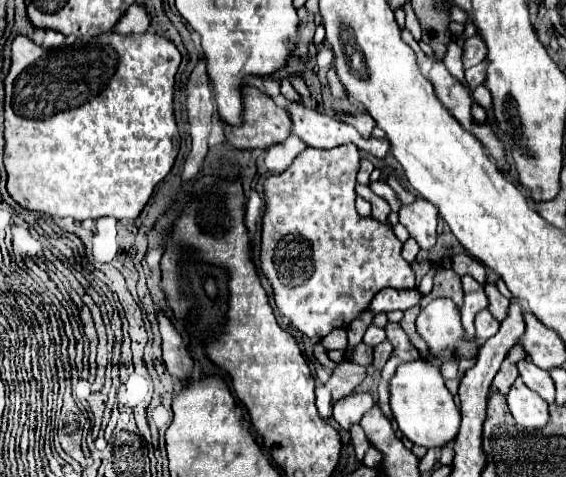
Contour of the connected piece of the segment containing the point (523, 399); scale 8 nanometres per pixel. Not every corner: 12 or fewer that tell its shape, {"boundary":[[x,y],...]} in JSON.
{"boundary":[[521,378],[507,404],[515,422],[535,430],[549,422],[547,402]]}

